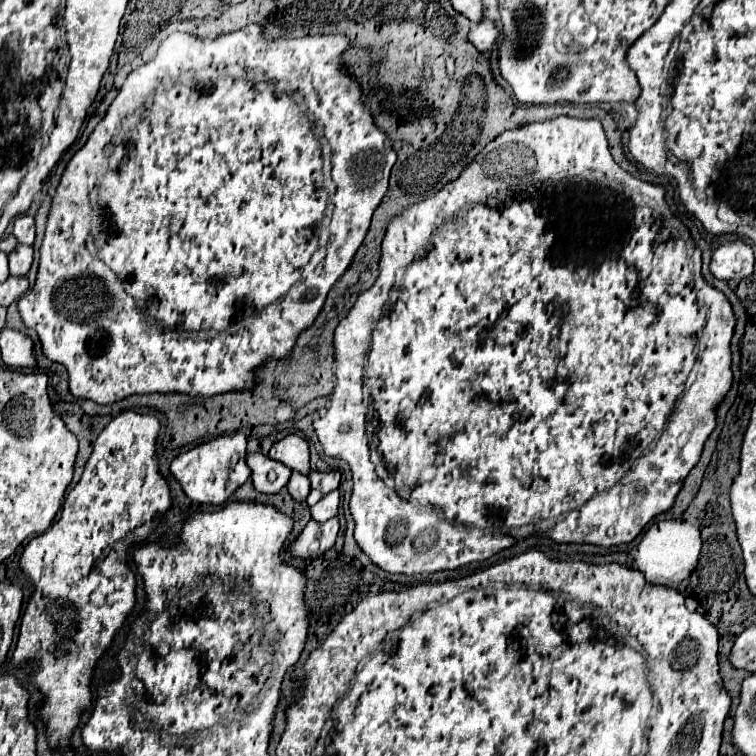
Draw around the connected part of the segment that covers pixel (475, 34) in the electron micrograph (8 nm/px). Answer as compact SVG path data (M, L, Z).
M483 18L475 28L469 30L469 42L481 52L491 50L491 46L497 42L497 36L499 36L499 30L489 18Z

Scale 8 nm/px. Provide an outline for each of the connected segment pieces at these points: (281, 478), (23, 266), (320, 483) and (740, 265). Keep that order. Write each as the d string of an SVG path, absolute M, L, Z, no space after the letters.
M253 452L253 454L247 454L247 464L251 468L251 480L253 480L253 486L257 492L263 492L263 494L275 494L279 492L287 482L289 482L289 476L291 476L291 470L287 466L283 466L281 462L261 454L261 452Z
M17 244L9 254L9 270L13 276L27 276L33 262L33 248L25 244Z
M311 470L309 482L311 482L311 492L307 496L307 504L315 506L317 500L321 500L325 494L329 494L339 486L339 470L329 470L329 472Z
M737 238L721 244L713 252L713 260L709 268L715 278L727 282L727 280L749 278L749 274L753 274L753 266L755 266L755 258L751 246Z

